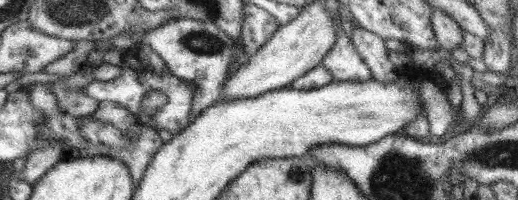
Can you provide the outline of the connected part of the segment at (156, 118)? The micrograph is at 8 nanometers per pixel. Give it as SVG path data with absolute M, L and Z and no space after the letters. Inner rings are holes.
M139 43L132 46L129 53L123 55L124 63L121 65L122 74L110 83L105 81L92 80L88 87L80 87L78 89L98 102L114 102L119 103L122 108L134 114L140 125L144 127L152 127L152 129L166 129L174 135L178 134L182 129L190 123L190 111L194 98L194 84L186 82L172 74L166 62L150 48L148 45ZM150 91L160 91L168 97L168 103L160 107L156 112L144 113L140 111L140 103L142 99Z

